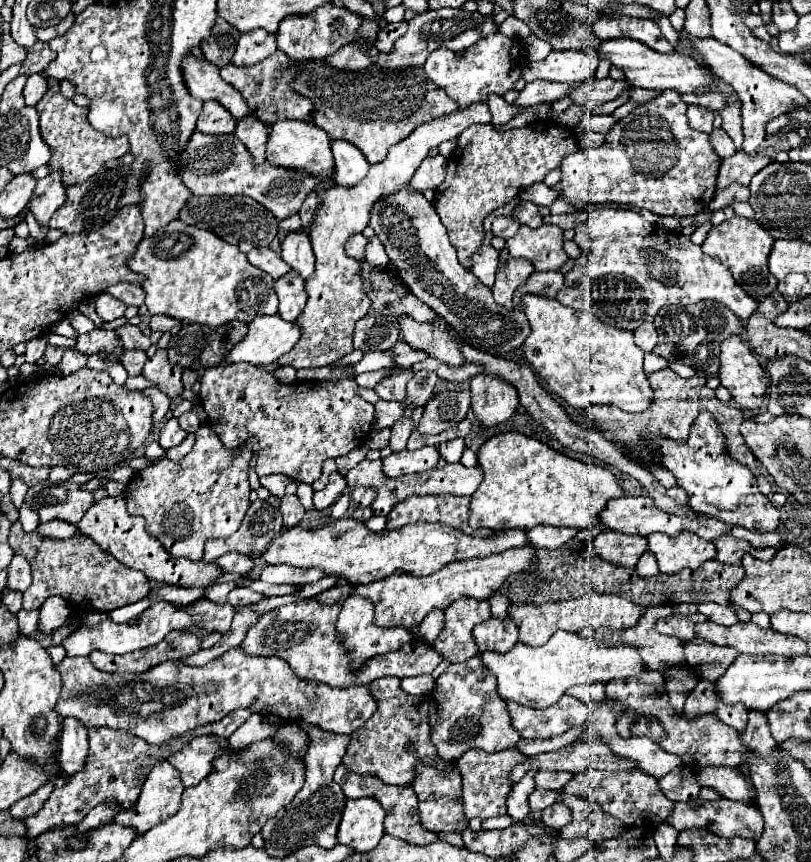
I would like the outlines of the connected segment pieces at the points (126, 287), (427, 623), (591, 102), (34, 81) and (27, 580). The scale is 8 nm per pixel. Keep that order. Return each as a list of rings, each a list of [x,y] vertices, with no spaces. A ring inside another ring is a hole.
[[[118,283],[118,285],[108,287],[108,293],[124,301],[126,305],[136,305],[136,307],[144,303],[144,295],[146,295],[138,283]]]
[[[430,611],[430,615],[420,623],[420,631],[416,637],[422,639],[424,643],[434,643],[434,639],[442,629],[442,623],[444,623],[444,611]]]
[[[610,77],[602,79],[602,81],[594,81],[594,83],[586,83],[578,89],[574,89],[570,93],[570,99],[576,105],[586,105],[588,109],[600,107],[612,99],[616,99],[624,89],[628,89],[630,85],[626,81],[614,81]]]
[[[40,73],[30,75],[30,77],[28,77],[28,83],[26,83],[26,87],[24,87],[26,105],[28,105],[28,107],[34,107],[34,105],[42,99],[42,95],[44,95],[46,91],[48,91],[46,79],[44,79]]]
[[[14,555],[10,567],[8,567],[8,589],[12,591],[26,591],[32,583],[32,575],[30,575],[30,565],[26,561],[26,557],[22,555]]]

